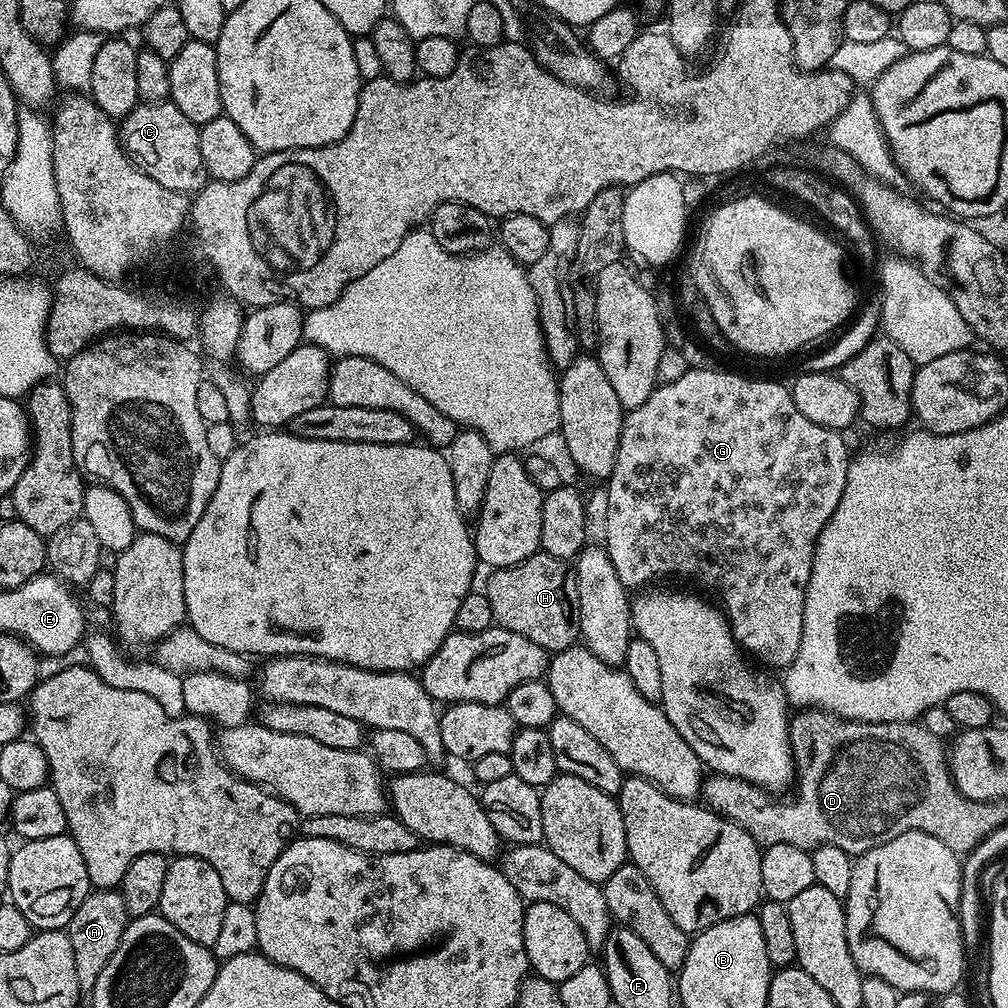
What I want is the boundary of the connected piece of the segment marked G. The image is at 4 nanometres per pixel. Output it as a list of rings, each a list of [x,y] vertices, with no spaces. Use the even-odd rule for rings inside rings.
[[[692,366],[686,374],[682,374],[682,378],[678,378],[678,382],[653,388],[650,398],[646,398],[642,406],[631,409],[625,415],[614,470],[606,481],[608,513],[604,516],[602,544],[607,549],[618,578],[628,590],[640,590],[651,585],[648,584],[651,580],[660,580],[663,576],[700,576],[707,570],[708,563],[724,564],[723,607],[732,632],[736,635],[736,643],[761,665],[769,669],[787,669],[802,646],[804,595],[810,582],[816,543],[826,522],[830,522],[848,481],[850,455],[848,456],[847,442],[840,436],[843,435],[837,429],[818,426],[818,422],[810,422],[810,418],[803,416],[798,411],[798,406],[794,406],[789,385],[779,384],[776,380],[751,380],[736,372],[719,372],[716,368]]]

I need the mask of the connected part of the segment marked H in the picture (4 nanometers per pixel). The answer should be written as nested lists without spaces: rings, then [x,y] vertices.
[[[539,551],[514,566],[495,569],[491,575],[486,591],[493,621],[499,627],[530,638],[549,654],[571,648],[581,639],[577,577],[569,561]]]

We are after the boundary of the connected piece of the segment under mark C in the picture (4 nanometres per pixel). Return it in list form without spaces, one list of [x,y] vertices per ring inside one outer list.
[[[171,99],[161,100],[159,104],[137,103],[135,110],[129,116],[123,117],[118,132],[122,137],[124,151],[132,163],[150,178],[154,178],[158,186],[166,186],[166,190],[175,192],[195,194],[209,183],[210,177],[202,162],[199,127],[194,122],[190,122],[190,118],[186,118],[186,114],[182,114],[182,110],[178,110],[178,106],[173,104]]]

